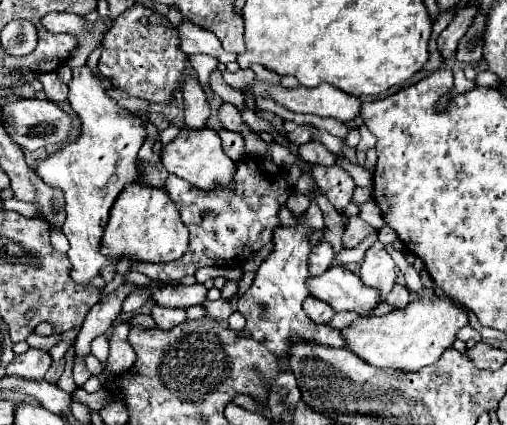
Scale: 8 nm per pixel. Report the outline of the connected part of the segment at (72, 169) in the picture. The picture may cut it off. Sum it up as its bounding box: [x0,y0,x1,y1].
[35,67,147,283]

